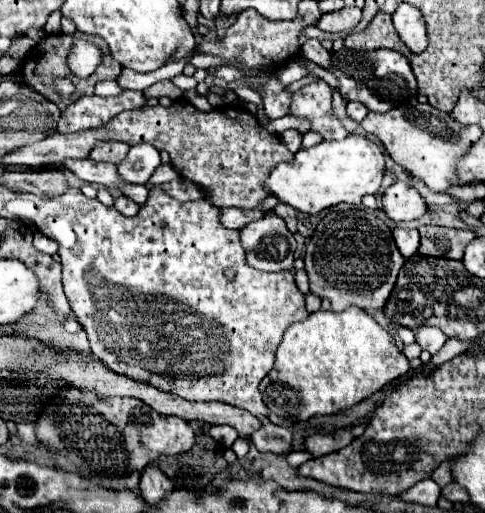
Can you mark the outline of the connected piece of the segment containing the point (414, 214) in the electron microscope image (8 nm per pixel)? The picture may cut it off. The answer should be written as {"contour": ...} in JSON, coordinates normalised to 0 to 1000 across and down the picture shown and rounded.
{"contour":[[[821,351],[792,374],[788,409],[812,433],[845,433],[862,429],[882,405],[854,363]]]}

